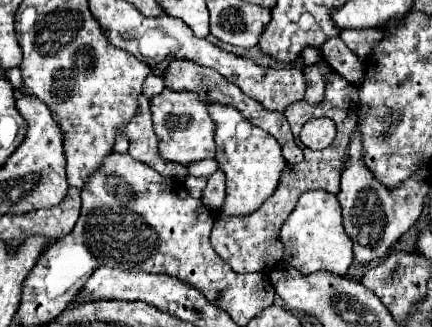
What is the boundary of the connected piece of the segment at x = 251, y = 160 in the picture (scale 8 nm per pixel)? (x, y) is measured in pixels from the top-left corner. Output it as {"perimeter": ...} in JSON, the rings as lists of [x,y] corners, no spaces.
{"perimeter":[[[209,106],[209,114],[213,118],[213,122],[217,124],[215,128],[215,142],[217,142],[217,164],[219,168],[225,172],[227,176],[227,198],[223,204],[223,214],[227,216],[241,216],[241,214],[251,214],[253,210],[257,210],[267,198],[269,194],[273,194],[279,186],[279,178],[281,178],[281,170],[287,166],[279,142],[267,134],[265,130],[253,126],[249,120],[245,120],[237,110],[229,108],[229,106]]]}

